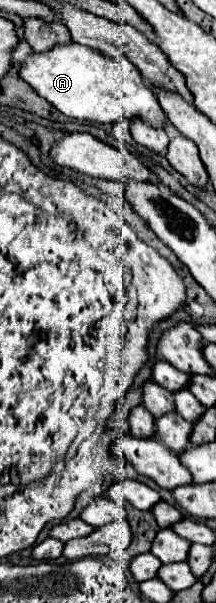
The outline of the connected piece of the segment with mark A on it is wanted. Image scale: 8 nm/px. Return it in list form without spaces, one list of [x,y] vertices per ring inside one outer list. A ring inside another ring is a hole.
[[[78,43],[58,45],[46,53],[30,55],[20,69],[20,75],[30,83],[40,97],[50,101],[66,117],[92,123],[118,123],[118,119],[142,119],[152,127],[172,129],[166,119],[158,97],[144,83],[138,67],[134,67],[126,57],[106,57],[92,47],[82,47]]]

